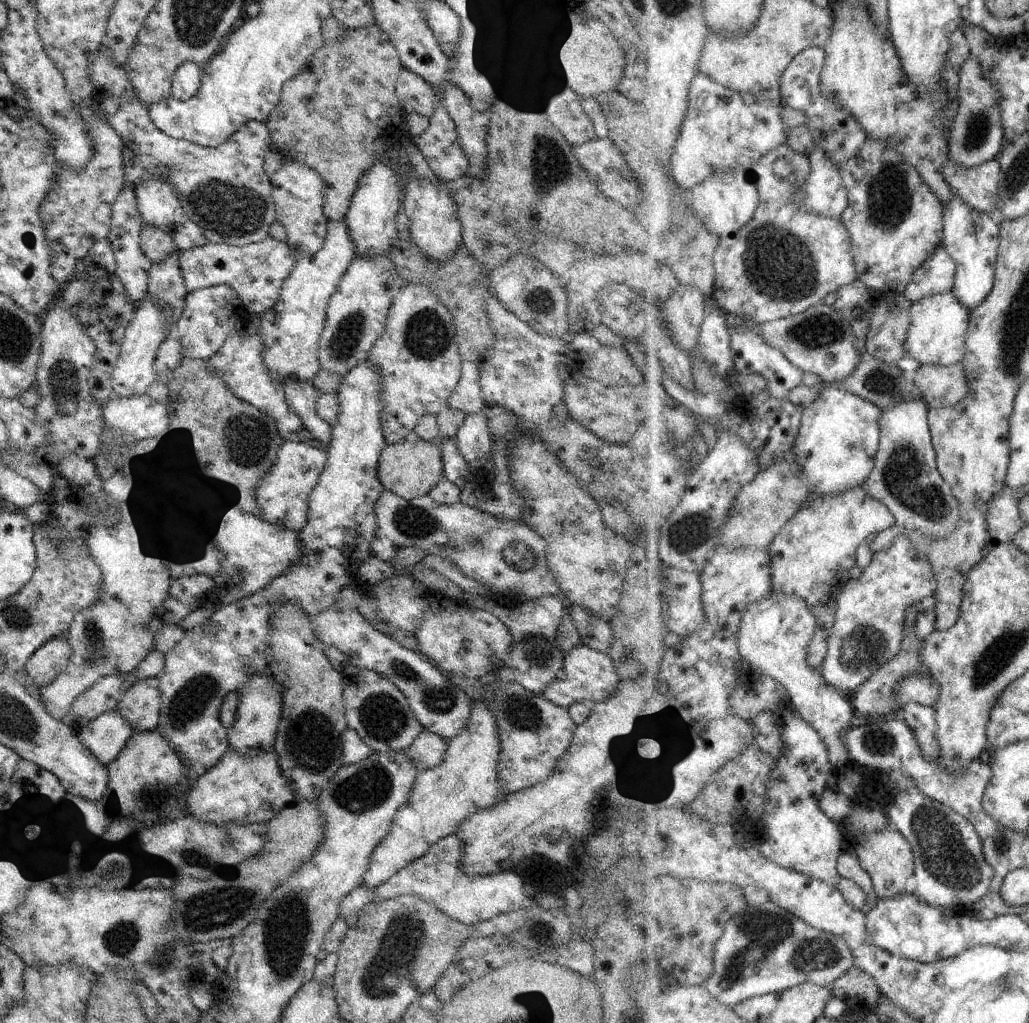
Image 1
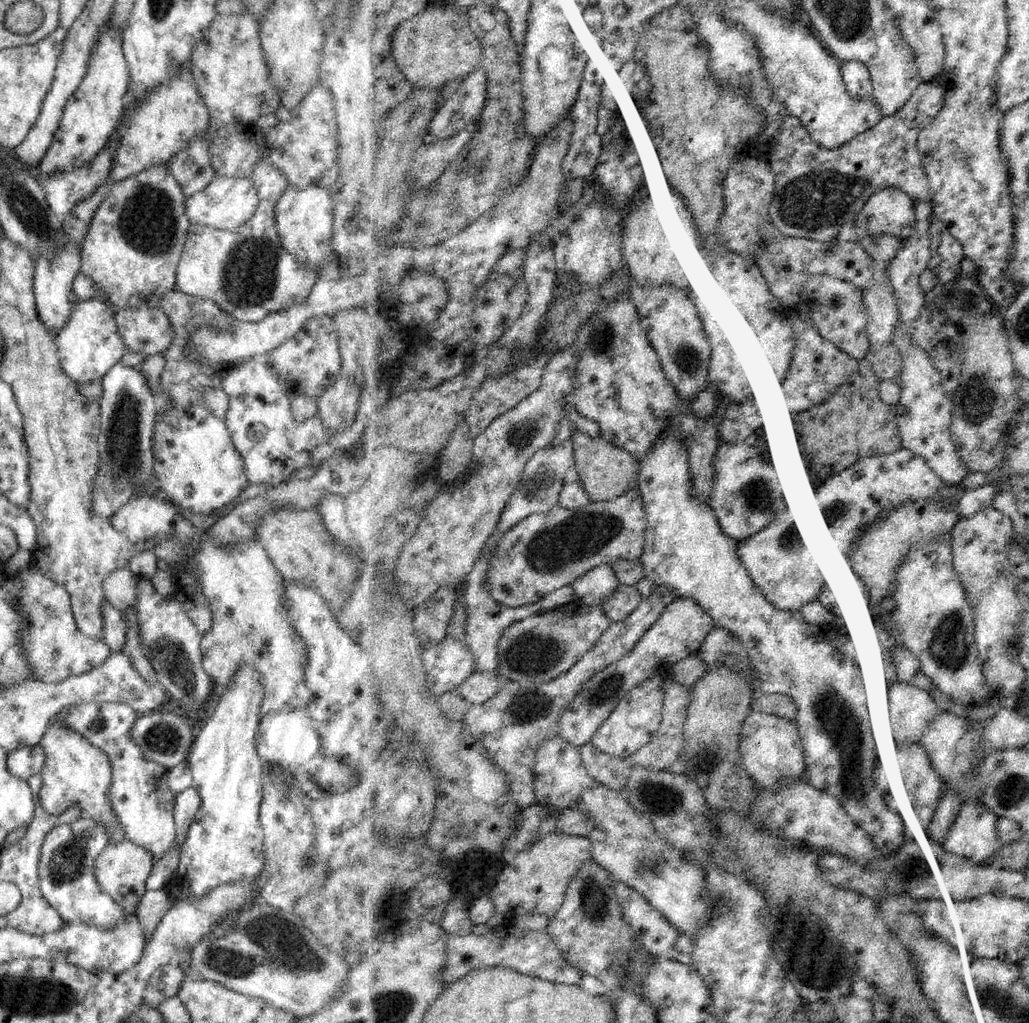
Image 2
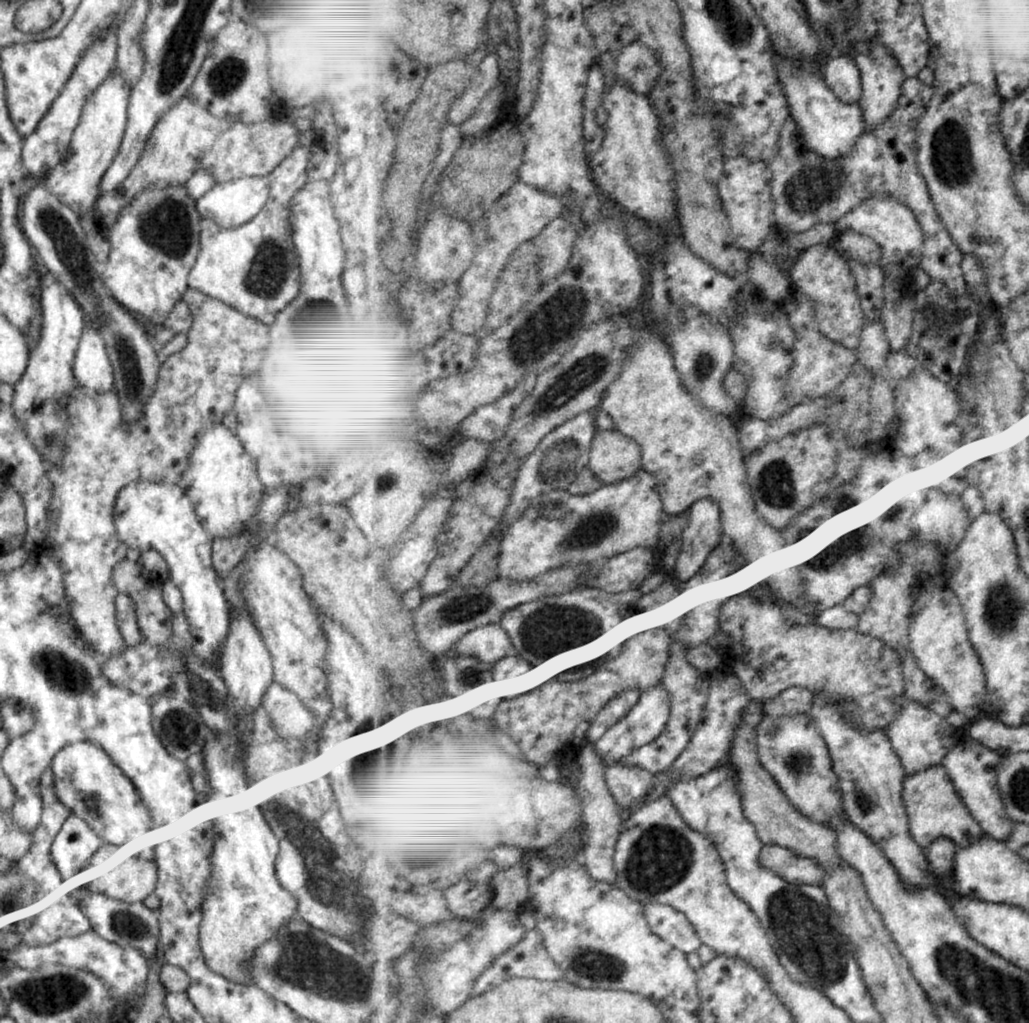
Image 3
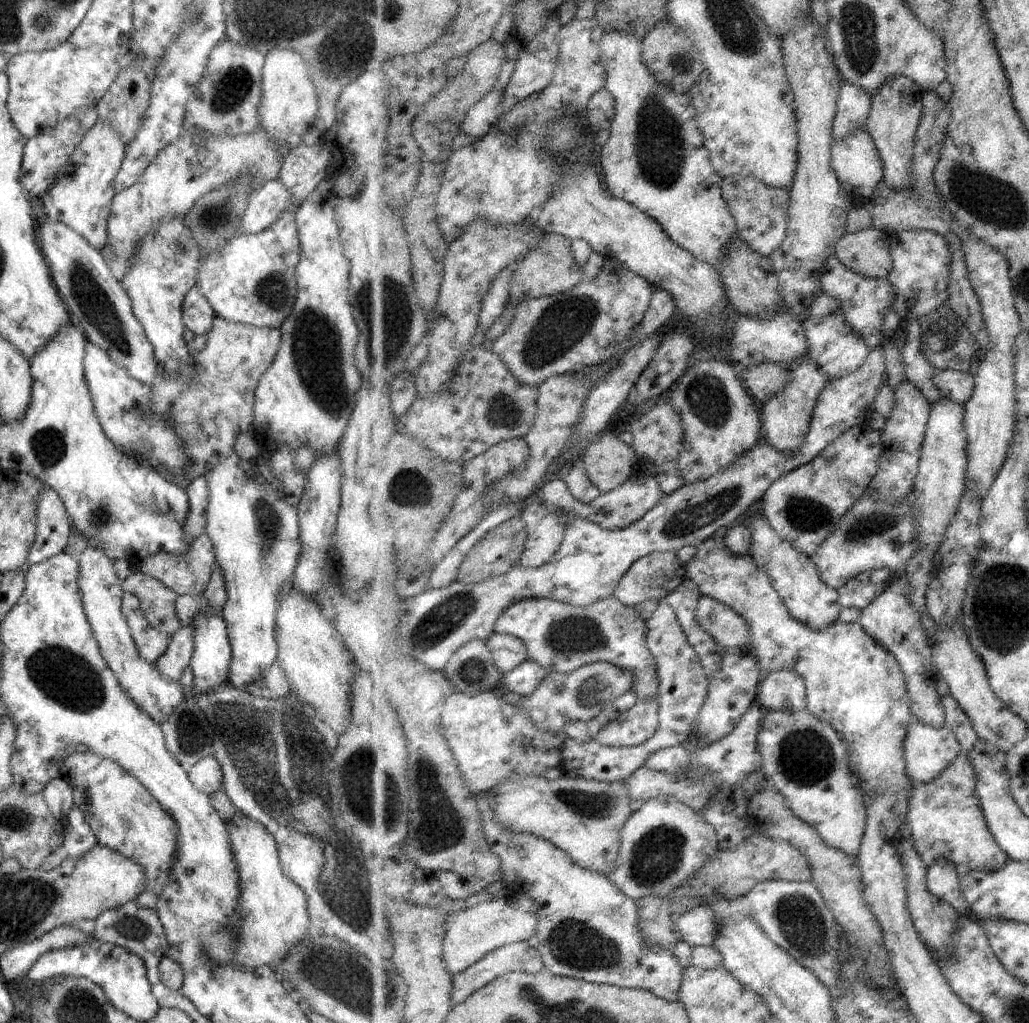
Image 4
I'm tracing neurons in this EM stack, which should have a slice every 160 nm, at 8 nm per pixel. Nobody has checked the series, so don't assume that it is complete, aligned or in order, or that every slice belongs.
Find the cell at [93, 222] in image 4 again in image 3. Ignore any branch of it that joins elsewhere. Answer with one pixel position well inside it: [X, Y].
[98, 134]

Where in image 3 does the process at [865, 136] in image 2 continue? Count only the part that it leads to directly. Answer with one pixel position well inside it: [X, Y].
[808, 190]

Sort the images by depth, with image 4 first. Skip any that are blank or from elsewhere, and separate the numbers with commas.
4, 3, 2, 1

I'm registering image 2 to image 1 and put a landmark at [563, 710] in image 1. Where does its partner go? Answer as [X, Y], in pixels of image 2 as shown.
[453, 715]

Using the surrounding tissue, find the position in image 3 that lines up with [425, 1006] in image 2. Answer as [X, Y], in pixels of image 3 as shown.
[439, 1012]

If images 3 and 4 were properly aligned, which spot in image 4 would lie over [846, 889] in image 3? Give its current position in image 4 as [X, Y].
[845, 887]

